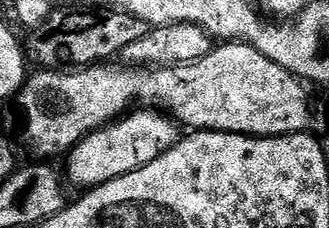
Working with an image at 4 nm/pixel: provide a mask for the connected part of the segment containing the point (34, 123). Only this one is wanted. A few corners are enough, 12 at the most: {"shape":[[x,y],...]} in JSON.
{"shape":[[249,43],[170,67],[36,69],[36,157],[137,105],[192,131],[311,128],[305,84]]}

